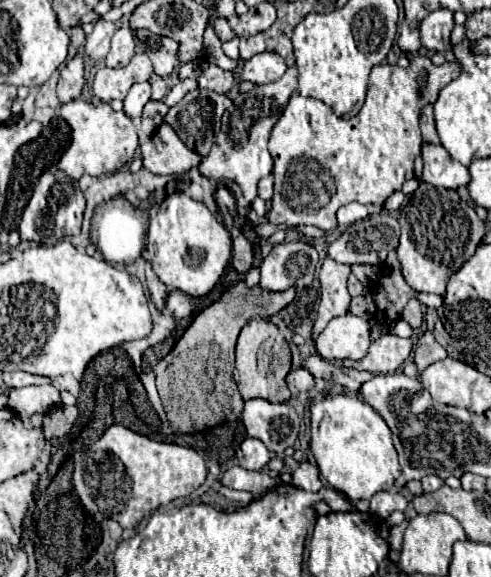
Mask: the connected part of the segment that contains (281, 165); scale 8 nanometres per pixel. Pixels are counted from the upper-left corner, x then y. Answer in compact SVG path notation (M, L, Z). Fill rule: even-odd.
M414 54L408 68L378 64L370 72L368 96L362 110L354 118L338 118L332 108L316 98L304 98L294 94L286 104L280 120L276 122L270 136L270 154L274 158L274 196L272 210L268 212L268 222L274 226L280 224L312 224L322 230L334 230L336 210L348 202L360 204L384 204L384 200L402 188L406 180L414 176L414 158L422 148L420 134L420 110L430 102L434 104L438 92L460 74L458 62L446 62L434 66L428 56ZM428 72L426 84L420 88L420 76Z

